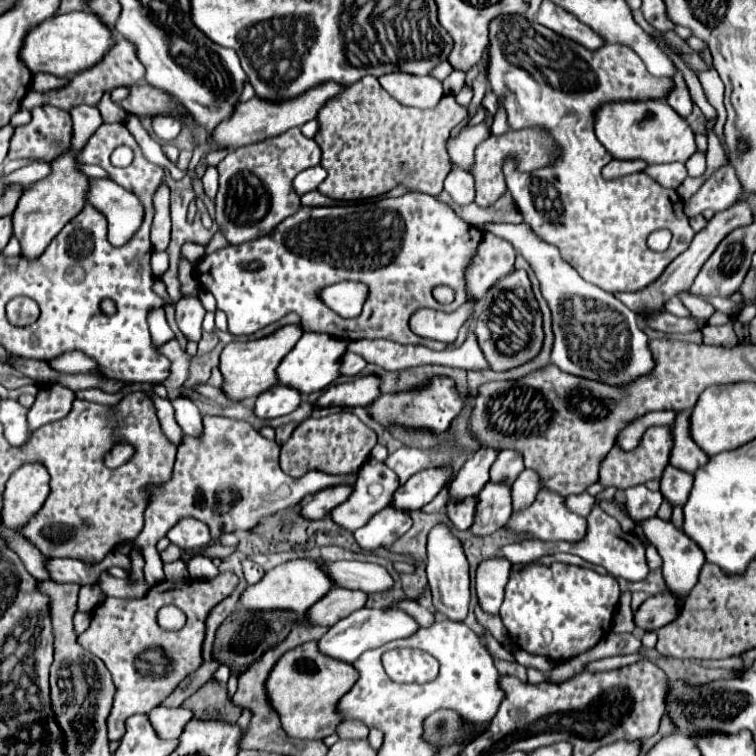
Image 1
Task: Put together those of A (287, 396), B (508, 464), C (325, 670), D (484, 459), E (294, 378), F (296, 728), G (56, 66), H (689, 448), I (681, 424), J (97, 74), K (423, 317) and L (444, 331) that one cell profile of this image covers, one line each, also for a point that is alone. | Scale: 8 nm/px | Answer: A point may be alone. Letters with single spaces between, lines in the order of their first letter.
A
B
C F
D
E
G
H I
J
K L

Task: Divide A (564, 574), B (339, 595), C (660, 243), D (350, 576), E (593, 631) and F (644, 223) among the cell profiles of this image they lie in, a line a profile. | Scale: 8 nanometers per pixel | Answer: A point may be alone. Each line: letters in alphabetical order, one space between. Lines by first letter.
A E
B
C
D
F

